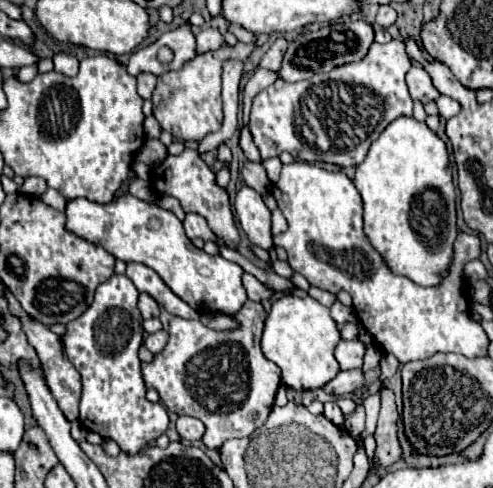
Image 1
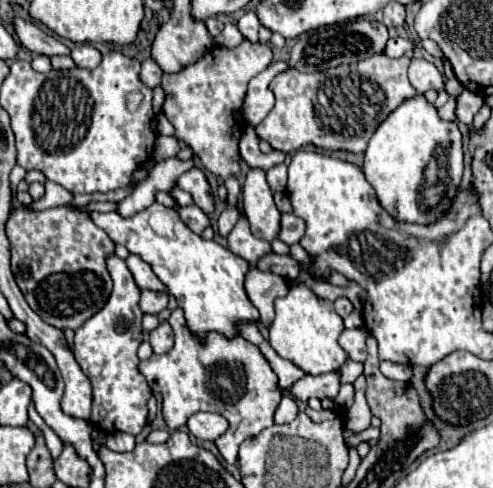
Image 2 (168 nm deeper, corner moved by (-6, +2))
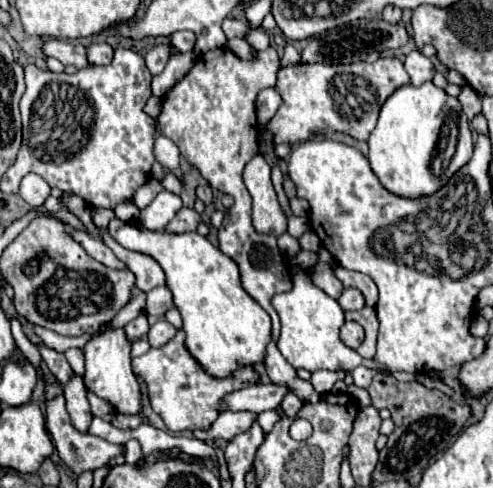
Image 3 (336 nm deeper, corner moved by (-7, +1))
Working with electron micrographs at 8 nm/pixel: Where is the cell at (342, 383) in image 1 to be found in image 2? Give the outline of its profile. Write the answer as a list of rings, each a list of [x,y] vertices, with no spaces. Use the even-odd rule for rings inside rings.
[[[329,372],[321,376],[305,376],[299,382],[291,386],[291,394],[299,400],[309,400],[311,396],[315,398],[335,398],[339,394],[341,386],[341,374],[339,372]]]

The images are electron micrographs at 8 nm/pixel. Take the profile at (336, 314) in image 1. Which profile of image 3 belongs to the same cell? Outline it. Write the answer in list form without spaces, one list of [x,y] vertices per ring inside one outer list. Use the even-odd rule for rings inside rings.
[[[344,289],[342,297],[340,297],[340,307],[344,311],[354,311],[354,309],[362,309],[366,303],[364,303],[364,295],[360,295],[360,291],[356,289]]]

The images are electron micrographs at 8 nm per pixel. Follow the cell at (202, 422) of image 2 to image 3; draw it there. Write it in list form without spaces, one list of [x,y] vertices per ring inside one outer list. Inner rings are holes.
[[[224,411],[218,415],[218,419],[212,423],[212,427],[208,431],[194,431],[194,437],[196,439],[226,439],[230,441],[232,437],[248,431],[248,427],[252,427],[252,423],[256,423],[258,415],[252,415],[248,411],[238,411],[238,413],[232,413],[232,411]]]

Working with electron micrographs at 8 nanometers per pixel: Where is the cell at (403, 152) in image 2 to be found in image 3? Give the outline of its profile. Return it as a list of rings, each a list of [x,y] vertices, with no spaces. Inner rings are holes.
[[[432,81],[422,83],[420,87],[414,87],[412,83],[408,83],[404,87],[398,87],[380,107],[378,125],[370,133],[368,145],[370,145],[368,159],[372,163],[374,173],[382,181],[382,185],[396,195],[414,199],[414,197],[422,197],[438,191],[460,167],[464,167],[470,161],[472,129],[458,97],[448,95],[442,87],[436,87]]]

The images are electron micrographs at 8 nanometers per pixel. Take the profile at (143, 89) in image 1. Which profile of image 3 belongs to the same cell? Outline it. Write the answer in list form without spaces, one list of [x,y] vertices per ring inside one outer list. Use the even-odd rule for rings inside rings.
[[[168,43],[156,45],[154,49],[150,49],[146,55],[146,67],[150,69],[150,73],[158,75],[164,69],[164,65],[168,63],[170,55],[172,55],[172,45],[168,45]]]

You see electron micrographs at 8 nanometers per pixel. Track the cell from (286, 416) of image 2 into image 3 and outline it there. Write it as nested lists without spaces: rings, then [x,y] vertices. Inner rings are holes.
[[[264,411],[264,413],[258,415],[258,425],[262,427],[264,433],[268,433],[276,421],[278,421],[278,413],[276,411]]]

